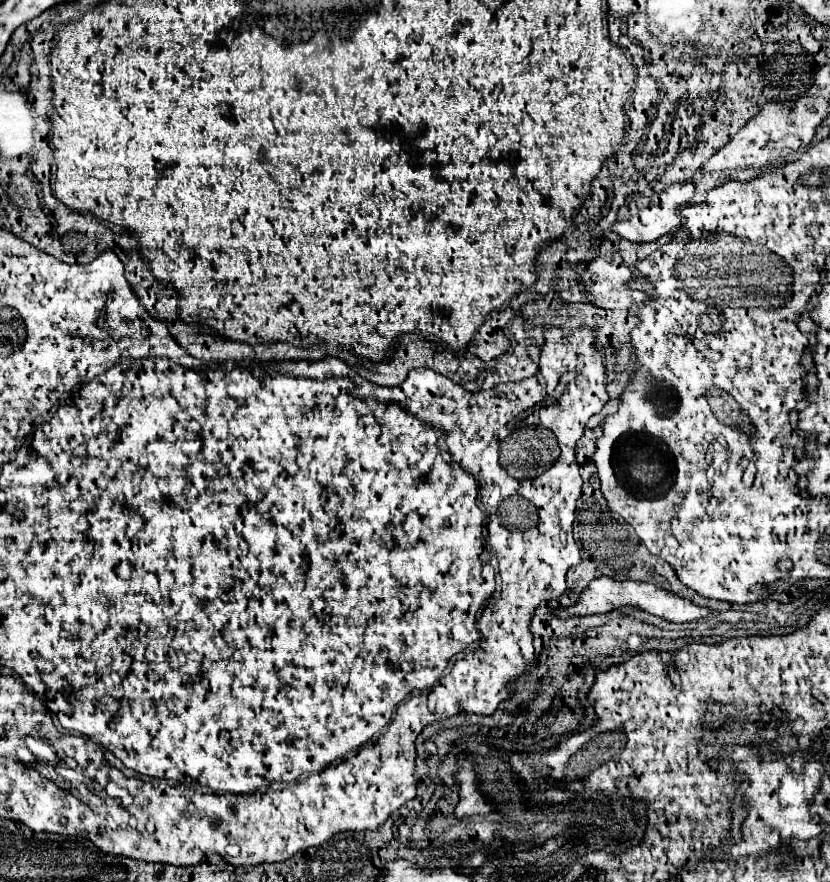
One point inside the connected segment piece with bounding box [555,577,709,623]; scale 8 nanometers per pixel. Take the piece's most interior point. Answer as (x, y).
(603, 595)

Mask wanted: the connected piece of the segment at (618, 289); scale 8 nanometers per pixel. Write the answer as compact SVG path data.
M618 252L611 255L599 255L599 257L591 259L591 265L587 265L587 271L583 275L579 275L579 281L585 285L585 293L577 287L559 291L559 297L563 299L565 305L582 302L591 303L601 309L629 309L629 307L635 307L637 303L641 305L647 301L647 295L643 291L629 289L631 287L631 271L623 264L623 259Z

